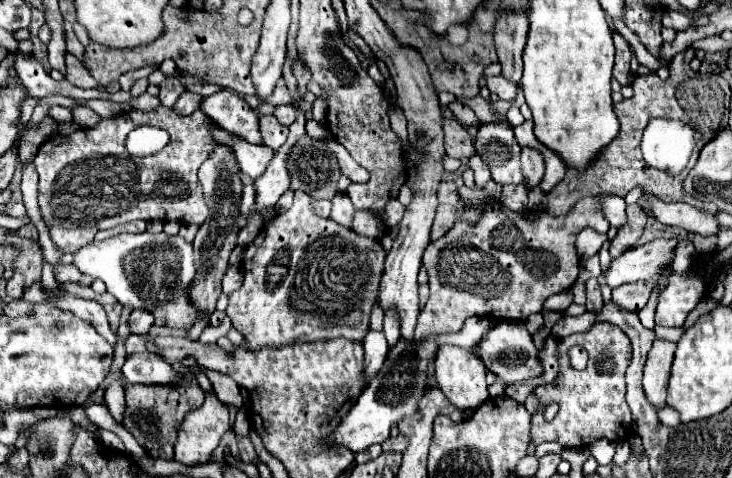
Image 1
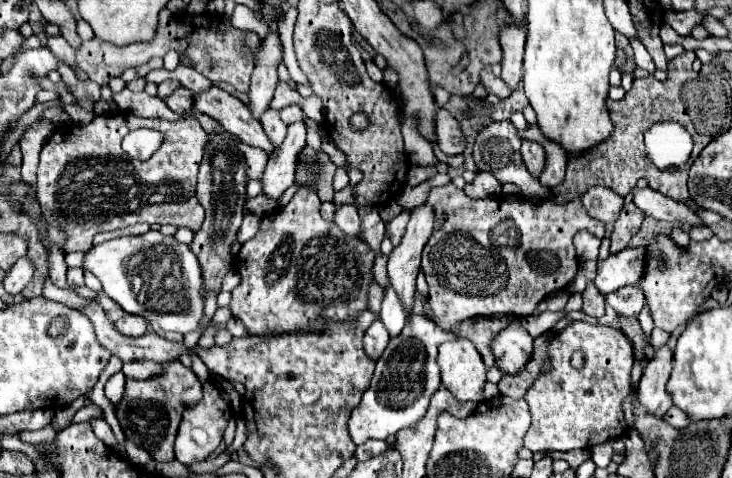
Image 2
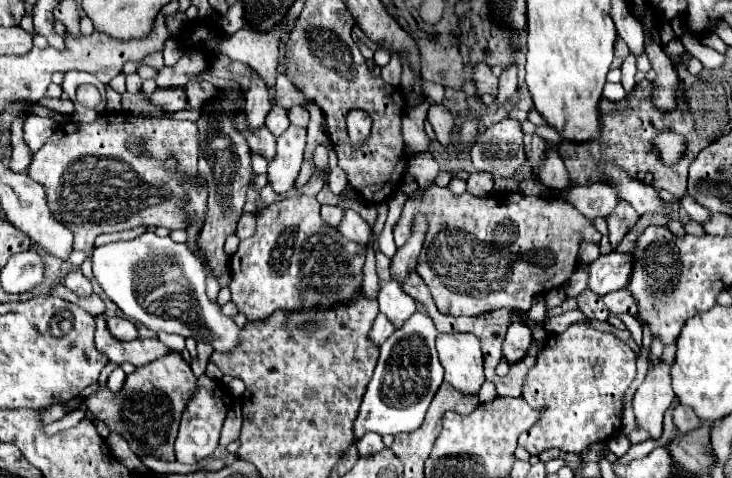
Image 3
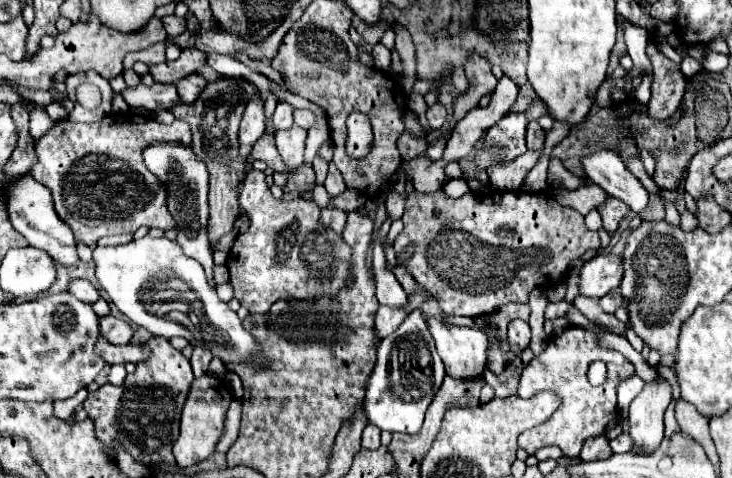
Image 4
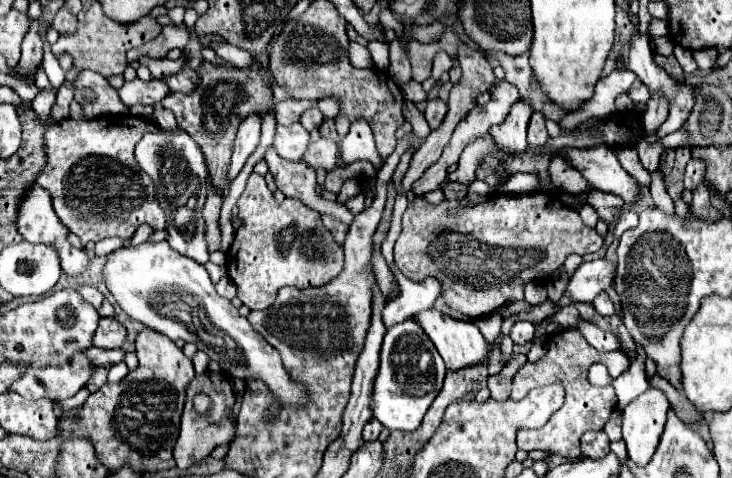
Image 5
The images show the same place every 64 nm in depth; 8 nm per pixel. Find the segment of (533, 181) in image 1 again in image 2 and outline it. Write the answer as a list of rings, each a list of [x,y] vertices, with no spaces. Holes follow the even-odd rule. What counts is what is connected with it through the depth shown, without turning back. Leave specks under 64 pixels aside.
[[[522,142],[522,160],[528,168],[528,172],[538,178],[544,170],[544,150],[536,142]]]

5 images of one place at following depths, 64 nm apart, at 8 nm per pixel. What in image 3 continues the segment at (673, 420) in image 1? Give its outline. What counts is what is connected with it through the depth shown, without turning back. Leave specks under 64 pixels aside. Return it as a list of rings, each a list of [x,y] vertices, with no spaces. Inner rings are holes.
[[[678,404],[678,406],[674,408],[672,418],[674,418],[674,426],[676,426],[678,430],[682,430],[682,432],[688,432],[688,430],[704,424],[704,422],[700,422],[700,418],[696,418],[696,414],[694,414],[690,408],[686,408],[686,406],[682,406],[682,404]]]

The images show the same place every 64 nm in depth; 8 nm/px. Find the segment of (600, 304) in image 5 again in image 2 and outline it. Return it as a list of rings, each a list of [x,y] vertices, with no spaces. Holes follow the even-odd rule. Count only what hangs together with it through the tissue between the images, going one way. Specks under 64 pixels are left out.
[[[634,284],[634,286],[624,286],[624,288],[608,294],[608,296],[606,296],[606,302],[608,302],[618,314],[638,316],[640,310],[644,308],[646,296],[644,296],[644,290],[640,288],[640,284]]]

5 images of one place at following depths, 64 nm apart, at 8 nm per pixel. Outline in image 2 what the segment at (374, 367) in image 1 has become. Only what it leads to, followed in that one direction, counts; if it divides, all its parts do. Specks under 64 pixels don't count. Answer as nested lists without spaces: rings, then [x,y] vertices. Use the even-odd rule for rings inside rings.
[[[376,320],[364,334],[364,350],[366,350],[366,354],[376,362],[382,356],[384,346],[388,344],[388,340],[390,340],[390,336],[388,336],[384,324],[380,320]]]

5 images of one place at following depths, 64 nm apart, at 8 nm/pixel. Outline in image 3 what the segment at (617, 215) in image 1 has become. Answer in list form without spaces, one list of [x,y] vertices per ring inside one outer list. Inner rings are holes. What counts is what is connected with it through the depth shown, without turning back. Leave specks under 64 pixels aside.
[[[604,184],[572,188],[564,200],[572,202],[586,218],[608,218],[618,204],[618,196]]]

